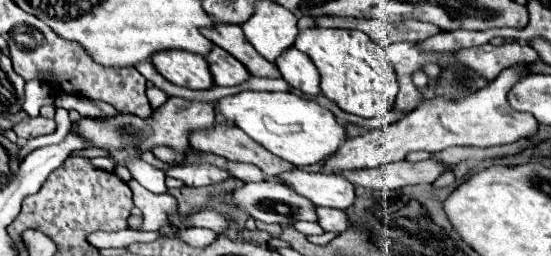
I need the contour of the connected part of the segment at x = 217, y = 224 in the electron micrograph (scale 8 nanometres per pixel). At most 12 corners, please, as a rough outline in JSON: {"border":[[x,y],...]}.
{"border":[[218,211],[192,215],[190,225],[224,233],[228,221]]}

